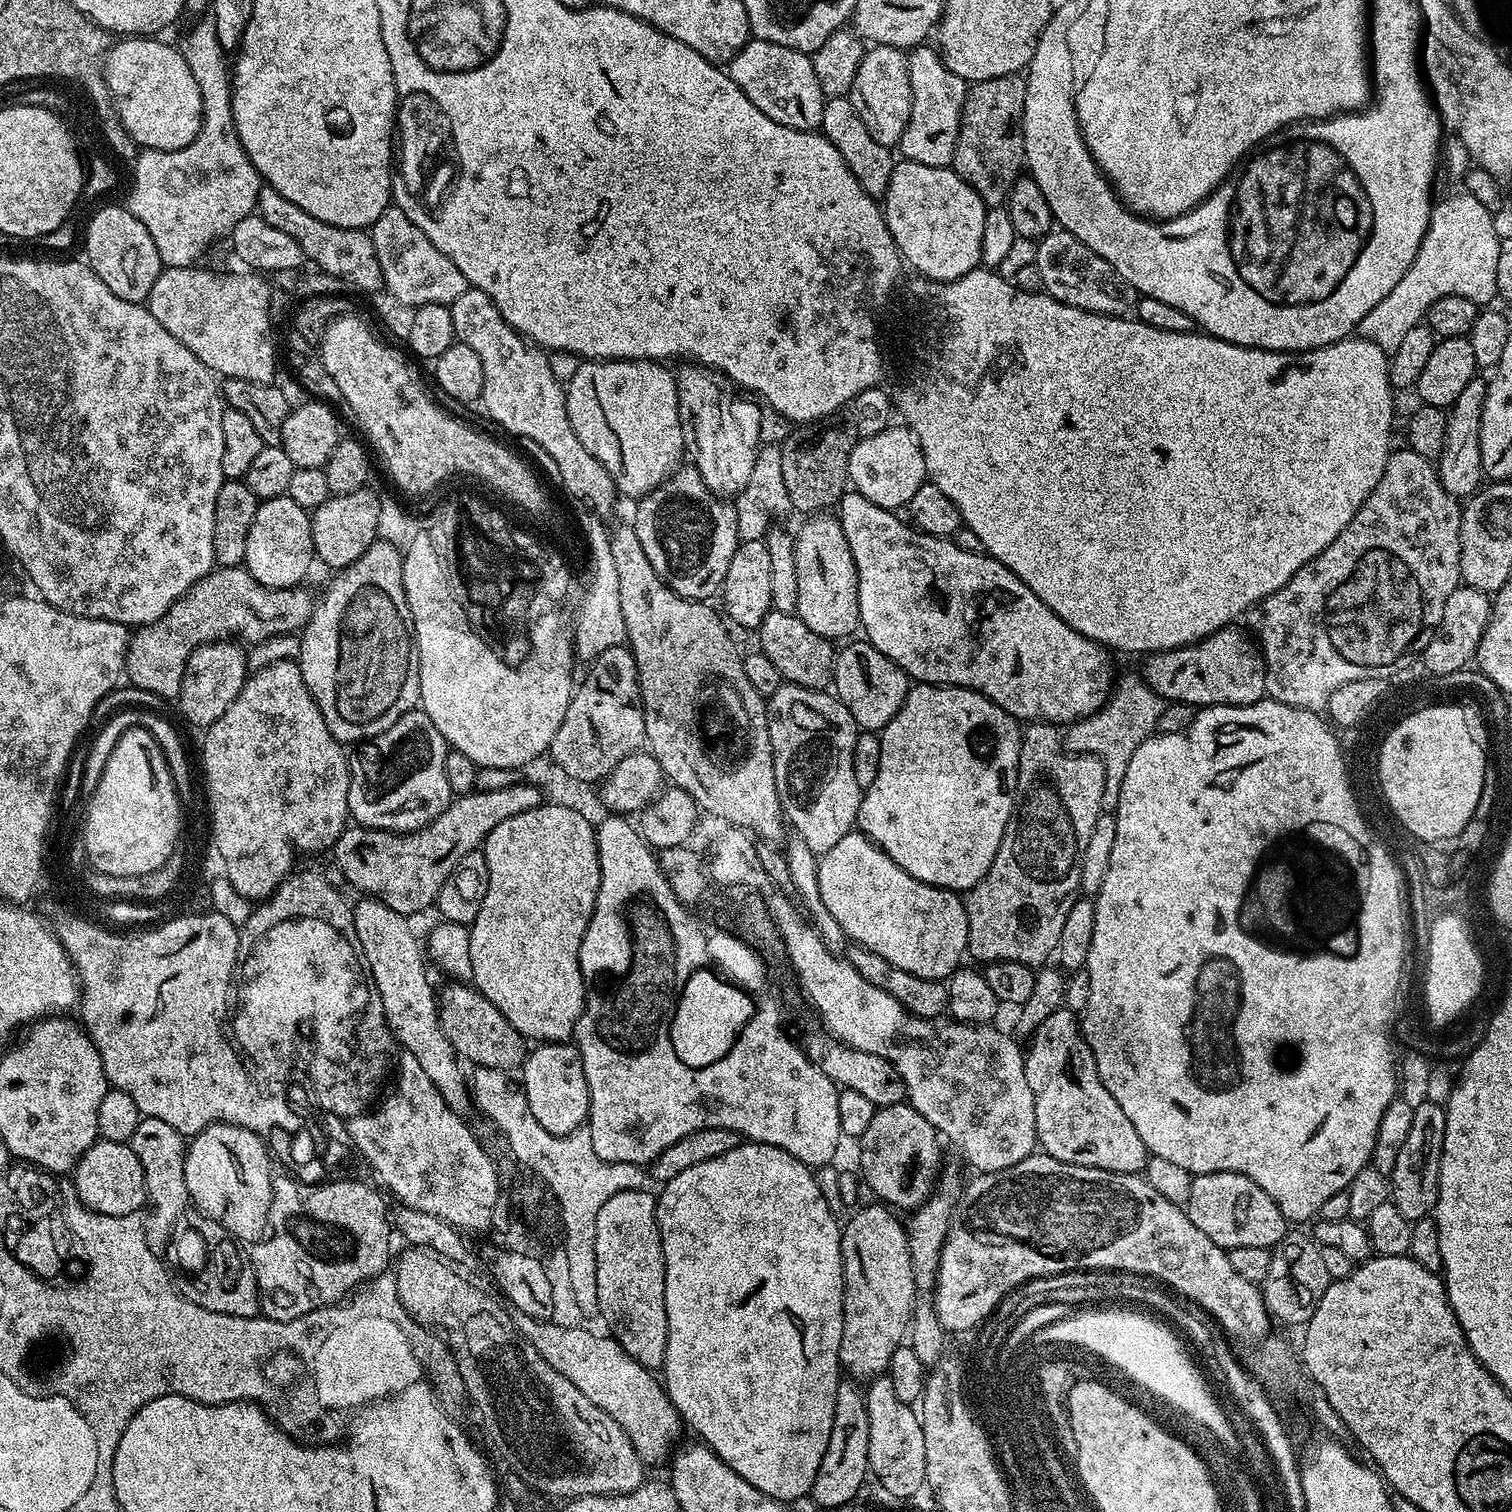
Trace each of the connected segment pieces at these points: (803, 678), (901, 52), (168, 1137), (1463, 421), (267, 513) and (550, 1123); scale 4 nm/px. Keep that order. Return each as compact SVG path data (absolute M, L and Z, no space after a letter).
M773 610L761 622L758 635L760 635L759 651L764 652L766 658L770 658L770 662L774 662L774 666L778 666L778 674L780 675L781 681L789 684L797 684L803 688L815 688L817 690L824 690L829 687L830 681L834 676L833 641L814 634L814 630L810 630L810 626L806 626L806 622L802 622L799 616L791 612Z
M880 44L869 47L858 66L858 74L854 74L850 99L862 122L866 122L870 138L882 146L895 149L910 122L912 109L912 87L905 49Z
M149 1116L143 1117L138 1122L138 1130L134 1130L131 1141L132 1149L134 1154L138 1154L138 1162L142 1162L142 1170L144 1171L144 1189L148 1195L147 1207L152 1208L152 1216L160 1224L172 1224L180 1215L184 1212L184 1207L189 1207L190 1201L188 1199L188 1191L184 1185L184 1154L186 1151L186 1140L185 1137L181 1136L178 1130L174 1130L174 1126L166 1126L166 1122L158 1122L158 1118L150 1118Z
M1477 378L1458 394L1458 398L1447 409L1445 440L1440 455L1435 461L1436 473L1440 475L1442 486L1451 496L1468 498L1481 487L1484 467L1482 466L1482 450L1480 449L1480 423L1482 422L1482 406L1488 393L1487 383Z
M288 495L263 501L254 514L250 538L246 538L243 567L262 586L267 588L295 588L309 579L312 550L312 518L309 509L298 506Z
M540 1042L524 1057L524 1103L528 1112L552 1136L565 1136L585 1127L590 1106L586 1070L582 1070L580 1049L572 1042Z

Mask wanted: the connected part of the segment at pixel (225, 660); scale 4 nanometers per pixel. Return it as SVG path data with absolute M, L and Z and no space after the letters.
M215 640L212 644L198 646L194 654L190 654L186 670L182 674L182 686L178 697L181 714L194 727L206 730L214 722L218 722L222 714L226 714L226 706L230 706L234 698L238 698L249 675L248 653L239 643Z

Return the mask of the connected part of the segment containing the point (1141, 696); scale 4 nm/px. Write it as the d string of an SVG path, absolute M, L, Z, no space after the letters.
M1143 679L1128 680L1124 689L1113 691L1102 707L1092 716L1067 725L1066 744L1073 752L1085 752L1087 756L1097 756L1106 770L1104 805L1108 810L1115 809L1122 778L1126 778L1126 766L1130 757L1148 736L1156 732L1156 723L1165 706L1165 699L1156 693Z

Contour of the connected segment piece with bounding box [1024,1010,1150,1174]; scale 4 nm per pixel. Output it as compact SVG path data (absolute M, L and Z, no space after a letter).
M1056 1011L1038 1026L1028 1045L1024 1069L1026 1082L1030 1082L1030 1090L1034 1094L1034 1118L1039 1147L1047 1155L1067 1164L1111 1172L1143 1173L1150 1155L1148 1147L1144 1145L1142 1138L1138 1138L1138 1130L1134 1130L1130 1118L1122 1114L1122 1106L1114 1102L1114 1094L1110 1094L1110 1090L1102 1086L1102 1078L1098 1078L1094 1054L1084 1037L1081 1021L1071 1011Z

